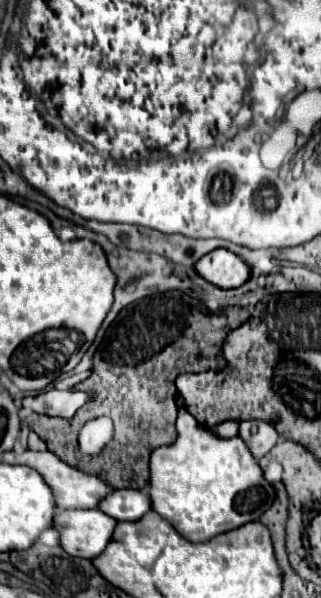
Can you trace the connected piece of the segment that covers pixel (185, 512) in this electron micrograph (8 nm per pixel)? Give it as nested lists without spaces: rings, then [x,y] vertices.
[[[178,408],[176,432],[178,438],[174,444],[160,446],[150,456],[150,498],[152,510],[164,516],[186,540],[212,540],[222,532],[230,532],[242,524],[258,520],[272,506],[276,490],[264,478],[260,464],[254,456],[250,456],[250,448],[246,448],[246,442],[240,436],[220,438],[214,430],[200,426],[186,408]]]

